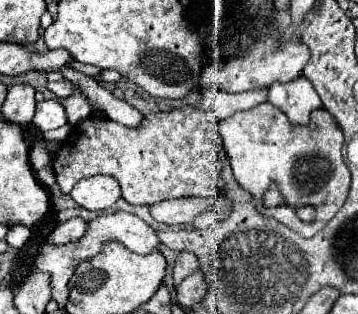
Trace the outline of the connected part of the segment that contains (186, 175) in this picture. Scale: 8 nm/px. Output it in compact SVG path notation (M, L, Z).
M180 106L168 112L148 112L142 118L138 128L126 128L124 124L112 122L108 118L88 116L86 120L78 122L68 138L62 142L58 152L52 158L52 168L56 174L56 182L62 194L70 194L74 184L88 176L108 174L118 180L122 188L122 198L128 204L156 204L170 198L218 198L222 192L218 182L222 180L224 172L224 144L218 132L218 118L214 112L206 112L196 106Z

